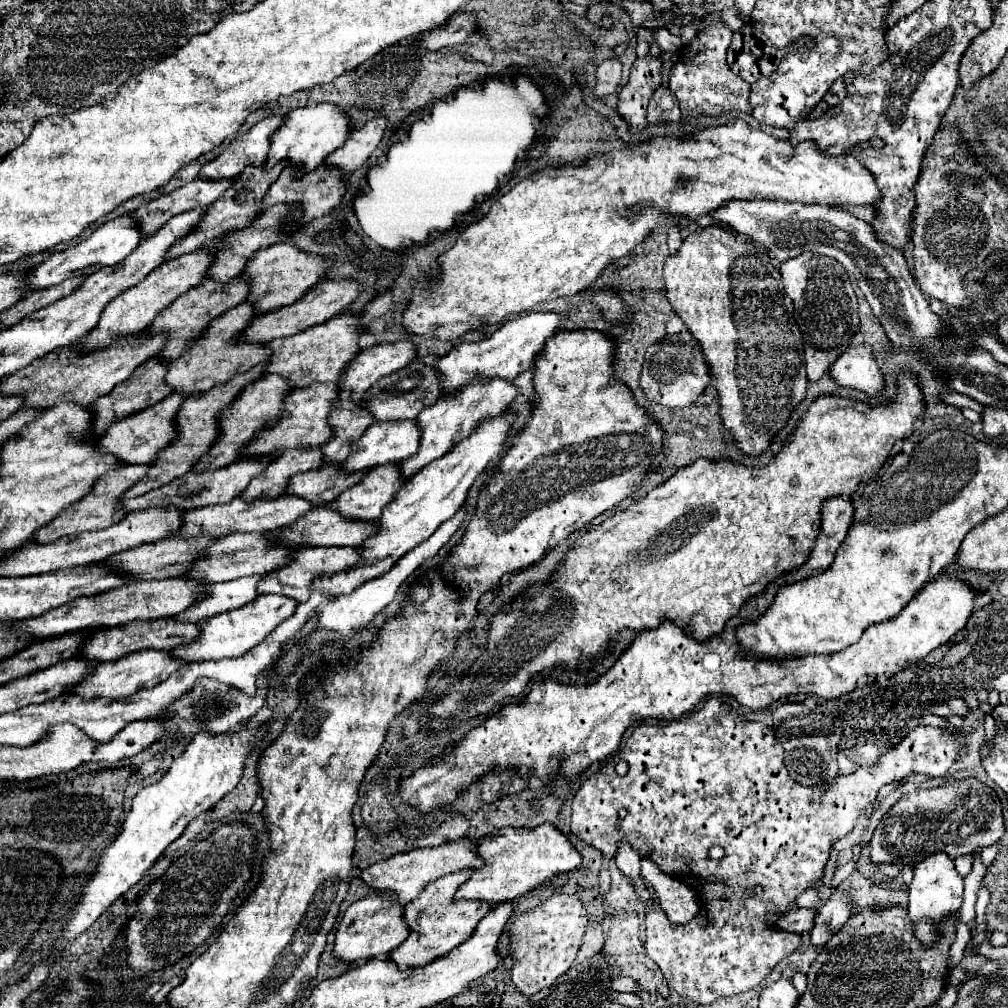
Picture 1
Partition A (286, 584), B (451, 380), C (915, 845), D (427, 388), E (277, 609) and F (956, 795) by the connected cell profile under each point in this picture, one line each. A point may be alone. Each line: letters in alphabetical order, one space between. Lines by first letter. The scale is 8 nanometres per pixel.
A
B
C F
D
E

